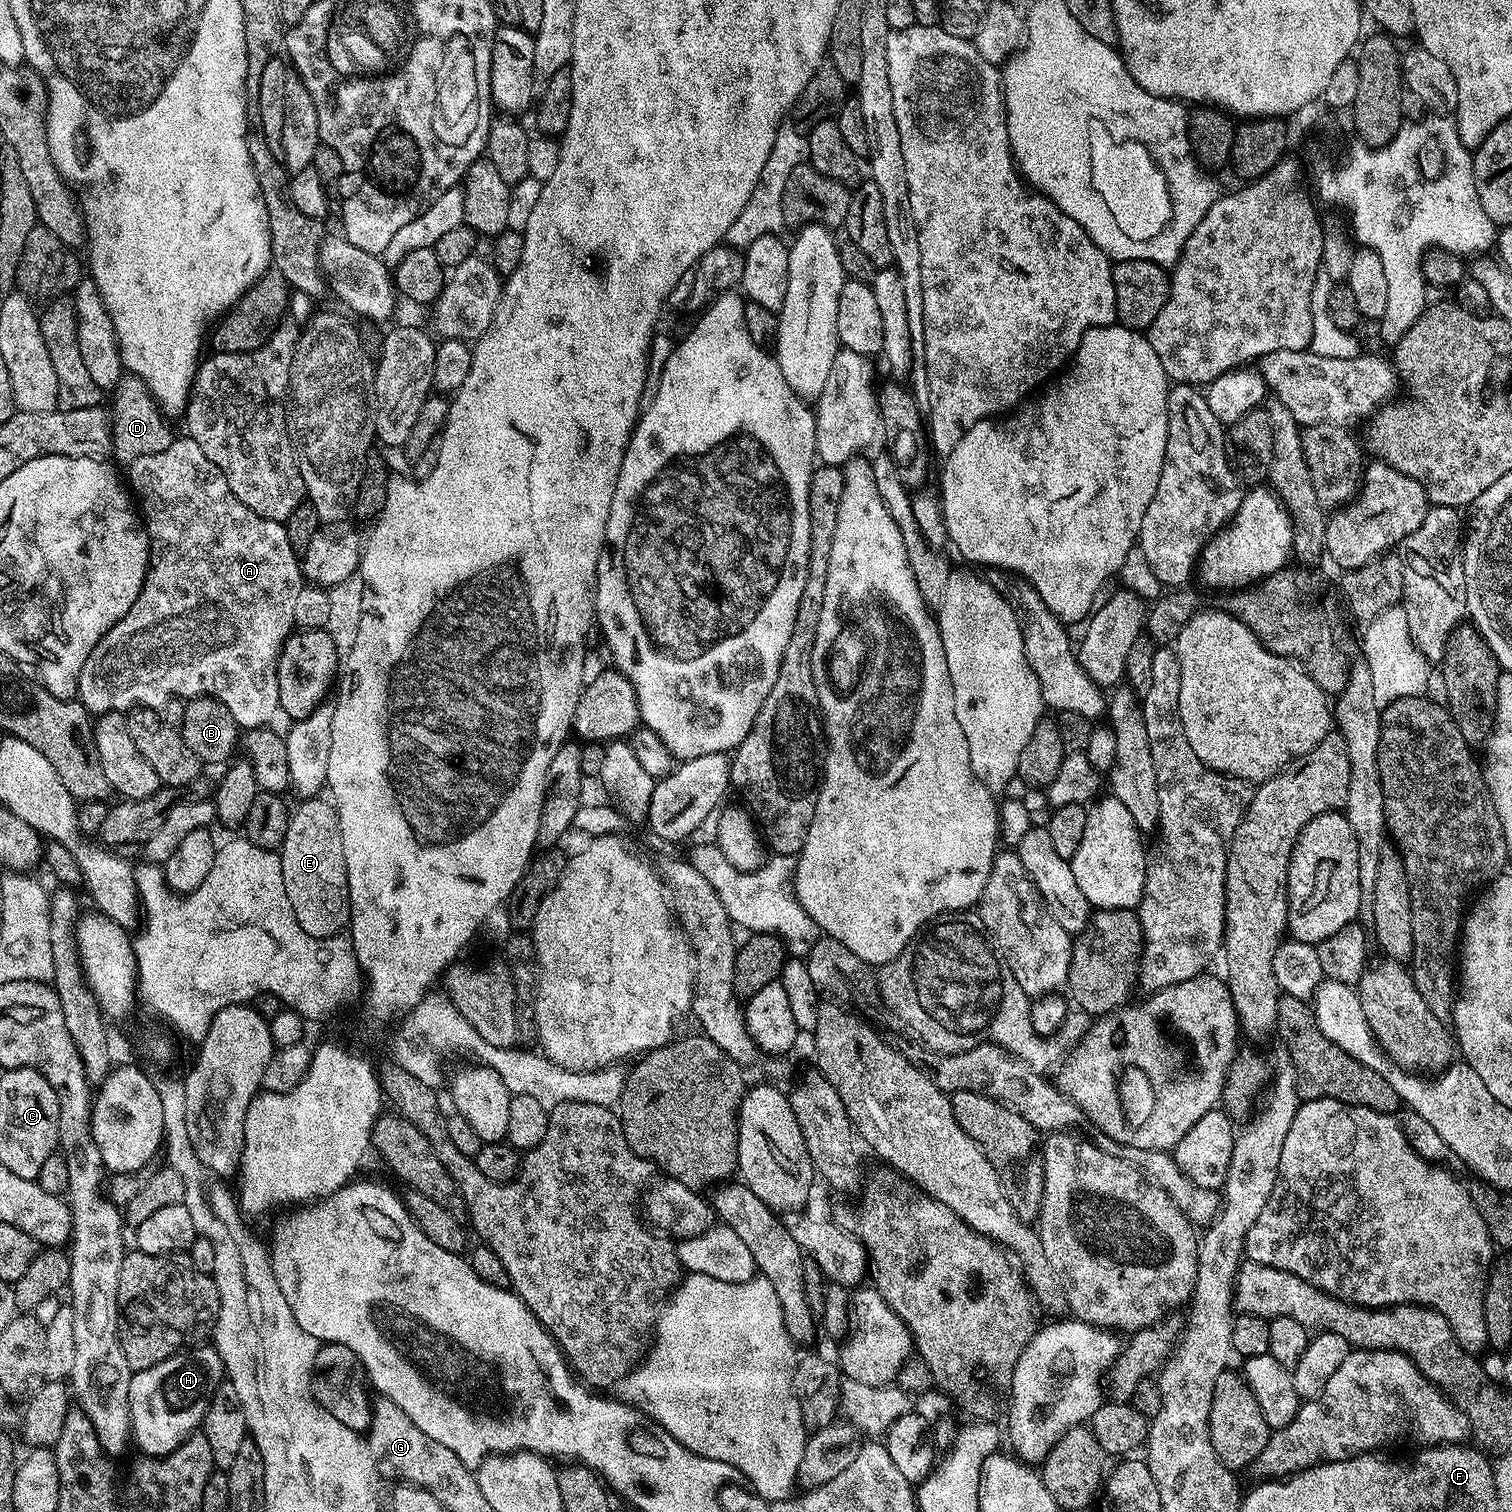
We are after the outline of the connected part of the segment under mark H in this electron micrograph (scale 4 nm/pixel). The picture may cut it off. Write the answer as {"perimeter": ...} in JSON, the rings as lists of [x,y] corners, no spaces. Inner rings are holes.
{"perimeter":[[[192,1346],[158,1362],[158,1366],[133,1371],[128,1405],[135,1447],[137,1444],[148,1458],[171,1454],[203,1425],[212,1395],[225,1376],[222,1358],[212,1346]]]}

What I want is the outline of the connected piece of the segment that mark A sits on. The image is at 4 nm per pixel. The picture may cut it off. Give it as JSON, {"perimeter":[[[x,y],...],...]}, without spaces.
{"perimeter":[[[173,439],[172,444],[166,446],[166,450],[158,450],[158,454],[146,454],[142,458],[131,461],[127,468],[126,480],[138,501],[142,523],[148,533],[148,573],[134,606],[130,606],[128,613],[103,636],[98,646],[90,650],[90,658],[86,658],[76,683],[80,703],[88,713],[104,716],[107,712],[127,713],[134,708],[163,709],[167,705],[164,703],[171,696],[184,696],[183,698],[212,696],[220,700],[222,706],[230,710],[230,714],[234,714],[234,722],[241,729],[271,725],[272,719],[280,712],[276,667],[280,661],[280,654],[284,651],[284,643],[296,628],[294,605],[302,587],[301,557],[290,546],[290,538],[286,538],[284,524],[279,520],[262,518],[254,514],[254,510],[242,506],[242,502],[234,498],[234,490],[230,490],[230,482],[226,482],[222,470],[218,470],[218,466],[214,466],[214,462],[210,462],[210,458],[202,454],[198,442],[193,440]]]}

